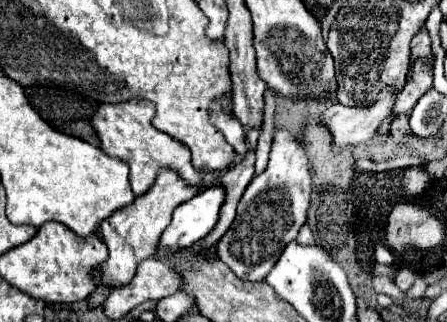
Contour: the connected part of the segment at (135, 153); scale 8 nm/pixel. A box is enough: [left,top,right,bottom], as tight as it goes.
[91,99,213,195]

